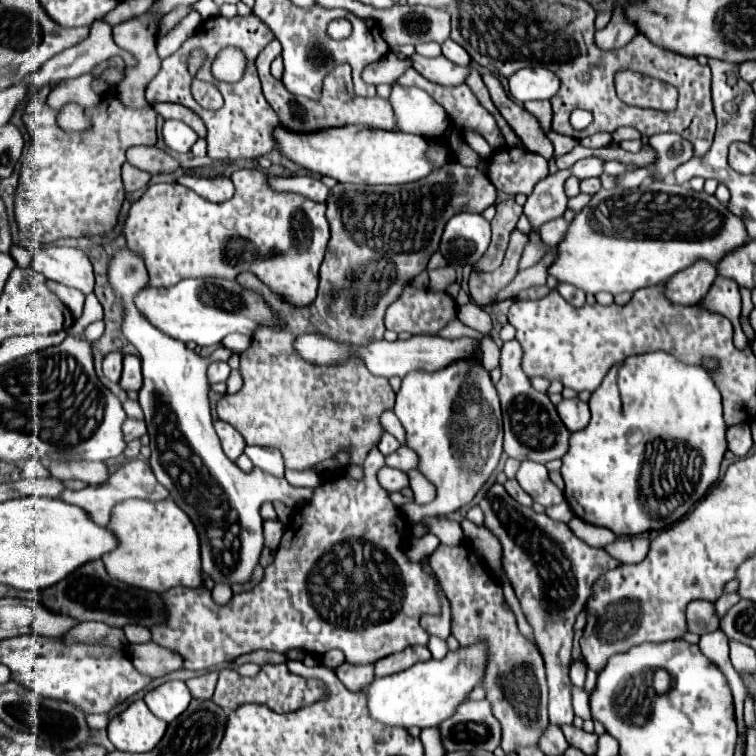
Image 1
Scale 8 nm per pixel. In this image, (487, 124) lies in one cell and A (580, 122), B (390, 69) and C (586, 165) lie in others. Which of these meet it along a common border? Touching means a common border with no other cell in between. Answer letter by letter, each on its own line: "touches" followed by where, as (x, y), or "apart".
A: apart
B: touches (402, 73)
C: apart

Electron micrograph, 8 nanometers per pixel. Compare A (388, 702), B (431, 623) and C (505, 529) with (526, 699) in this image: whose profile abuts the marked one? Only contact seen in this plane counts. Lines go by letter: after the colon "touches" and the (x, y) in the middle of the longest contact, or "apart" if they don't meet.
A: touches (484, 657)
B: touches (449, 607)
C: touches (546, 683)

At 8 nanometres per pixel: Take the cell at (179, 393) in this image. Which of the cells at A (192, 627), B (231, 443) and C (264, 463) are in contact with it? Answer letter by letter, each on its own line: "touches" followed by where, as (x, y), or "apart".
A: touches (305, 502)
B: touches (220, 444)
C: touches (268, 473)

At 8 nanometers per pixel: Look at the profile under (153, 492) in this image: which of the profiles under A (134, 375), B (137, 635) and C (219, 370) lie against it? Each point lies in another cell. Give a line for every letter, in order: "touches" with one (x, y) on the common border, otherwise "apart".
A: apart
B: apart
C: apart

